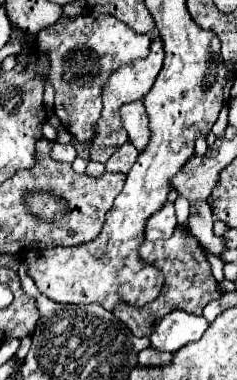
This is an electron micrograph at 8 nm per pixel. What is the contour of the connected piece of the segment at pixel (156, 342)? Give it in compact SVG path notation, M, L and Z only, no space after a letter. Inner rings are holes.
M171 311L159 321L149 341L151 341L151 347L157 351L175 353L181 347L193 341L199 341L207 327L209 327L209 321L203 317L191 315L187 311Z

